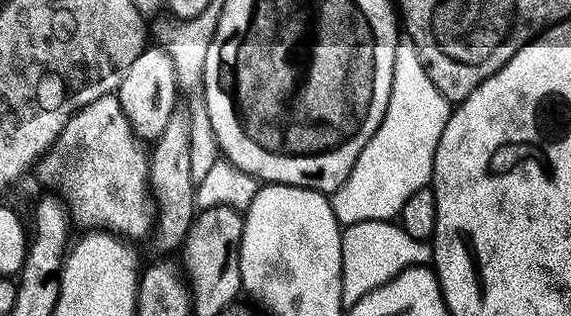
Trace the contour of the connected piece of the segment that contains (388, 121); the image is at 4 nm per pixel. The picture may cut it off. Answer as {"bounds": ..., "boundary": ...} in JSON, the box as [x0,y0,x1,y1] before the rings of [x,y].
{"bounds":[331,34,451,225],"boundary":[[[398,34],[395,45],[395,73],[391,81],[391,97],[387,101],[387,113],[379,129],[375,129],[371,141],[363,145],[363,153],[359,153],[347,181],[343,181],[338,191],[332,192],[331,195],[333,212],[338,223],[348,225],[357,222],[396,220],[407,204],[407,199],[416,190],[430,186],[435,149],[439,145],[439,137],[443,137],[443,129],[450,114],[451,104],[445,100],[443,93],[439,93],[439,89],[435,89],[435,81],[427,77],[427,69],[423,69],[419,49],[415,49],[408,35]]]}

